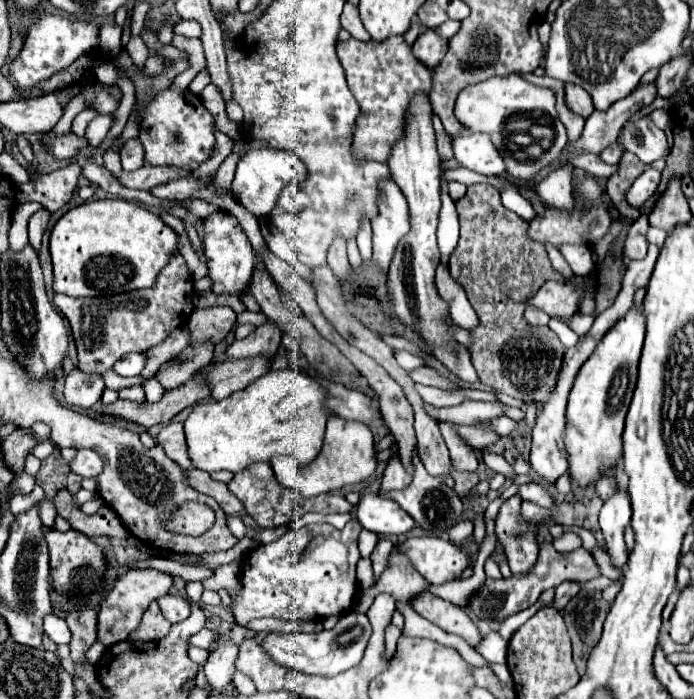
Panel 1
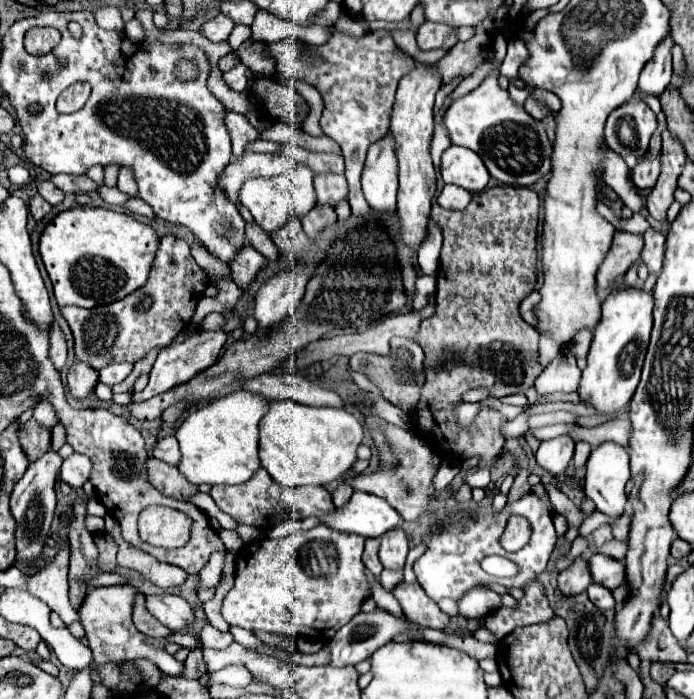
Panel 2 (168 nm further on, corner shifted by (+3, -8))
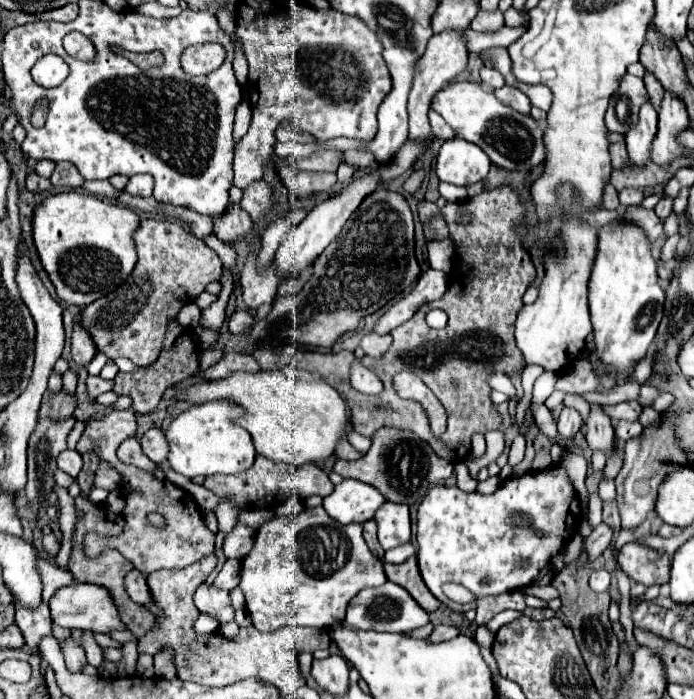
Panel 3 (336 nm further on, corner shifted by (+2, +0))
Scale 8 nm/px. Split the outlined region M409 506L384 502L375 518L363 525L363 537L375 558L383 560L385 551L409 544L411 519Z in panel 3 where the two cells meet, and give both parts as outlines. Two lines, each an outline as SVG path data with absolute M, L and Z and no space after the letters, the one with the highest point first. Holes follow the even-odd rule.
M384 502L375 515L377 537L384 551L409 544L411 541L411 519L409 506Z
M372 519L363 525L363 537L373 556L379 558L379 560L383 560L385 551L382 549L382 545L378 541L377 524L375 520Z

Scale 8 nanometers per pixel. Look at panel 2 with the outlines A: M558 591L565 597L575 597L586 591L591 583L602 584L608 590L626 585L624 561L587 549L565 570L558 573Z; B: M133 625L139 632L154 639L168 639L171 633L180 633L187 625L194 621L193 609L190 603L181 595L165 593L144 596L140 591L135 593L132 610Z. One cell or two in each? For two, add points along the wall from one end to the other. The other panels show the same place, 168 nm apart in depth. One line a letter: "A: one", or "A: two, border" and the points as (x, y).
A: two, border (584, 555), (587, 559), (592, 582)
B: two, border (144, 596), (146, 609), (172, 632)

